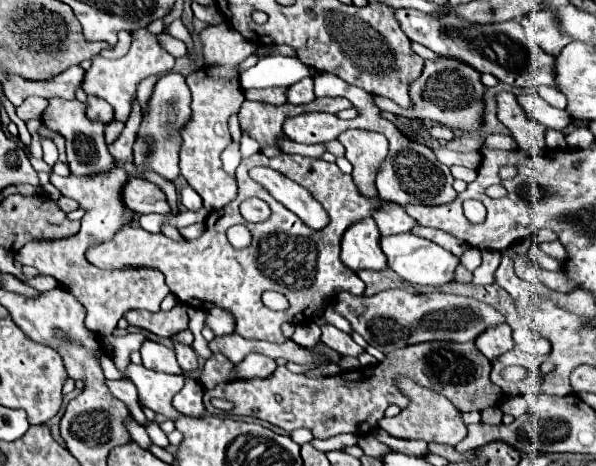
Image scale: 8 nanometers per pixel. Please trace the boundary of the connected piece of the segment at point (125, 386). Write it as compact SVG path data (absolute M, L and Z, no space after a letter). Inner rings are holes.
M107 379L105 383L107 383L107 387L111 389L111 393L129 407L129 411L131 411L131 415L137 419L137 423L145 425L145 419L147 419L147 417L145 417L143 411L141 411L135 385L133 385L131 381L111 381L111 379Z

